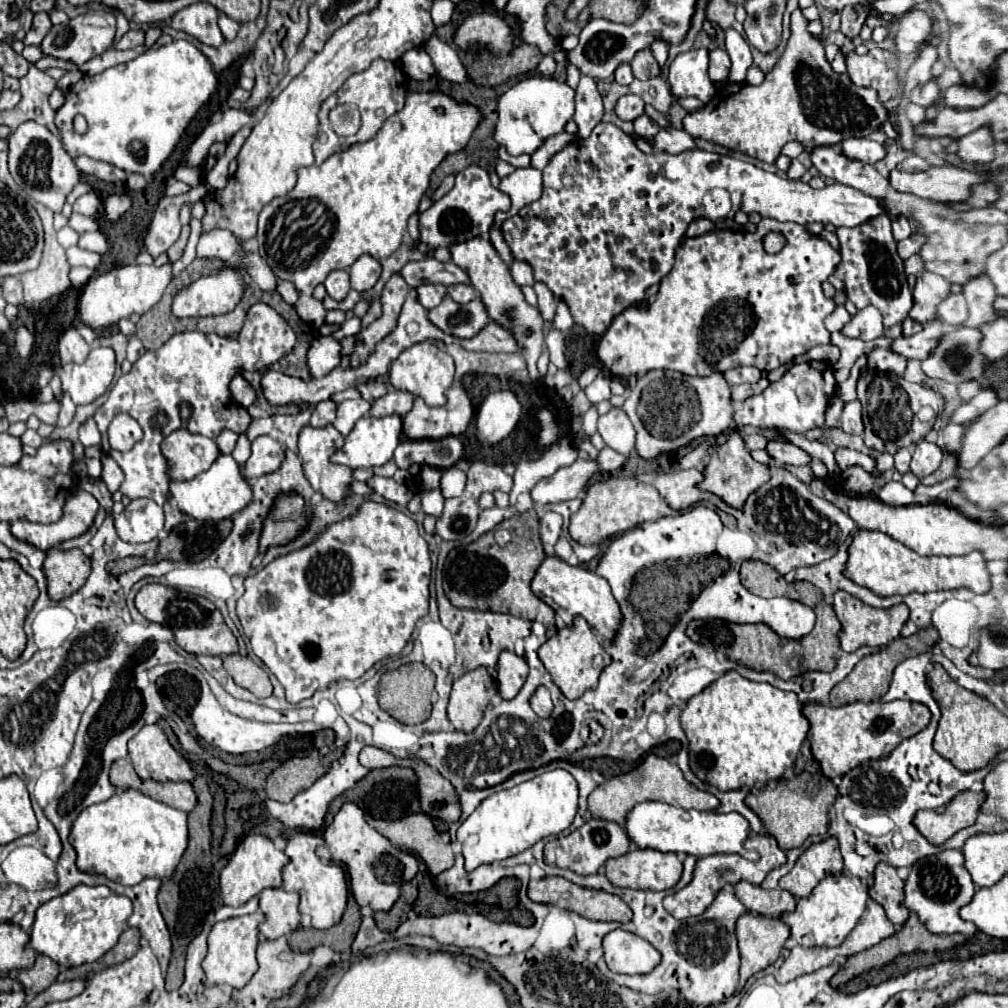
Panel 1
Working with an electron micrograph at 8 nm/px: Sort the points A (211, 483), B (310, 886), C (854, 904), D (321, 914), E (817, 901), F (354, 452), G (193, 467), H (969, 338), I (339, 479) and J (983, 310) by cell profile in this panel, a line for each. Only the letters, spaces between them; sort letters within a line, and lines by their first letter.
A
B D
C E
F
G
H
I
J

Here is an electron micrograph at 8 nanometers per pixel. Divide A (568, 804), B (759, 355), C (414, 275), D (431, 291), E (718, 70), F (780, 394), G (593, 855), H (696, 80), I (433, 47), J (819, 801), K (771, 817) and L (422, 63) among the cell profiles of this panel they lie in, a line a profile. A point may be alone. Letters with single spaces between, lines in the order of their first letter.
A
B
C
D
E
F
G
H
I
J K
L

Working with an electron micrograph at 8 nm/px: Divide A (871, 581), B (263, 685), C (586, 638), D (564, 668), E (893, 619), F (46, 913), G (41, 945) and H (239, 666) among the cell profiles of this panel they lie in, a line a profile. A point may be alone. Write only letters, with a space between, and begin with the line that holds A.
A
B H
C D
E
F G

